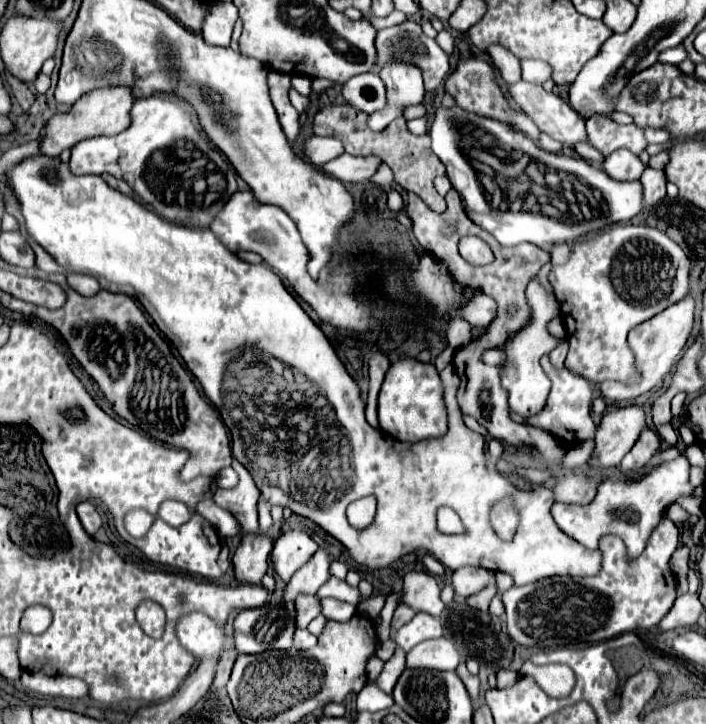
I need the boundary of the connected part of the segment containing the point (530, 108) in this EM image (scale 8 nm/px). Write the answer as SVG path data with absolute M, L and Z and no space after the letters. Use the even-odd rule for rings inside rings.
M517 81L515 85L509 85L509 95L511 95L511 99L515 101L515 105L519 107L521 113L531 117L543 133L557 139L565 147L571 149L577 141L585 141L585 119L575 109L571 109L571 105L567 101L563 101L557 93L545 91L541 85L531 85L527 81Z

